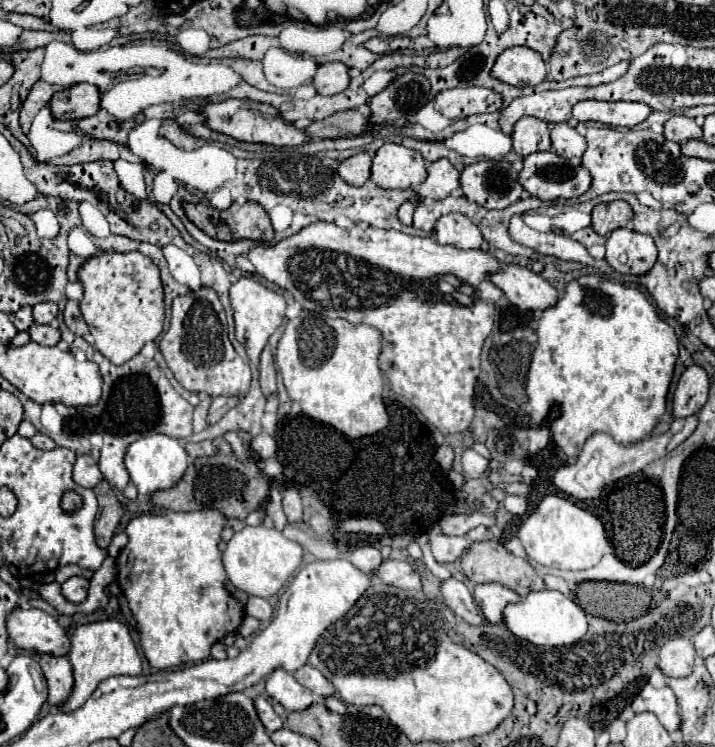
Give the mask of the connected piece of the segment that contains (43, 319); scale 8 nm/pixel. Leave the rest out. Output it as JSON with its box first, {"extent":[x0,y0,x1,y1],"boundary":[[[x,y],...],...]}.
{"extent":[34,303,58,325],"boundary":[[[40,303],[34,305],[34,321],[40,325],[48,325],[56,319],[58,315],[58,305],[56,303]]]}

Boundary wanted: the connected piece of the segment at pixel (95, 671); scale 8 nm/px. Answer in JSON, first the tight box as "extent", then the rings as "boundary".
{"extent":[58,619,142,713],"boundary":[[[116,619],[80,625],[80,627],[76,627],[70,641],[72,641],[72,647],[70,647],[68,659],[74,669],[74,687],[72,687],[72,693],[68,695],[68,699],[58,705],[58,711],[62,711],[62,713],[72,713],[78,707],[82,707],[86,703],[86,699],[96,691],[96,687],[102,679],[108,679],[112,675],[140,675],[142,673],[142,658],[136,651],[130,631],[126,625],[122,625]]]}

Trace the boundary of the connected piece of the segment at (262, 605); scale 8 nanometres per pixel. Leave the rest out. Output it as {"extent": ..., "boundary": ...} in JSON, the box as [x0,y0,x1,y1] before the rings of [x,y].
{"extent":[246,597,274,621],"boundary":[[[250,597],[246,603],[246,615],[256,617],[258,621],[270,621],[272,613],[274,613],[272,605],[262,597]]]}

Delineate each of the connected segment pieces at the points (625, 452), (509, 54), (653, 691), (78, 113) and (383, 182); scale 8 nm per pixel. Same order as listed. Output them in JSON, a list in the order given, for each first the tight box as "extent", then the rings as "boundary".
[{"extent":[554,415,698,499],"boundary":[[[690,415],[686,419],[674,419],[670,429],[664,435],[646,437],[632,445],[620,445],[620,443],[612,441],[612,437],[608,437],[604,433],[596,433],[586,441],[586,445],[582,447],[582,453],[574,465],[566,465],[556,471],[554,485],[576,499],[596,499],[596,497],[600,497],[600,493],[606,485],[610,485],[618,479],[624,479],[628,475],[634,475],[634,473],[642,471],[648,463],[672,453],[690,433],[694,433],[696,421],[698,421],[696,415]]]},{"extent":[490,47,546,87],"boundary":[[[512,47],[498,55],[490,75],[508,85],[534,87],[540,81],[544,81],[544,77],[546,77],[546,63],[532,49]]]},{"extent":[632,685,682,731],"boundary":[[[644,685],[642,691],[636,695],[636,699],[632,701],[632,709],[634,713],[642,713],[642,711],[654,713],[668,731],[680,729],[682,719],[678,713],[676,695],[672,693],[670,687],[658,689],[652,685]]]},{"extent":[50,83,100,121],"boundary":[[[78,83],[70,89],[54,93],[50,99],[52,117],[58,121],[92,117],[100,109],[100,91],[96,85]]]},{"extent":[370,143,426,189],"boundary":[[[384,143],[372,161],[370,179],[382,189],[414,189],[426,177],[426,165],[418,151],[396,143]]]}]

